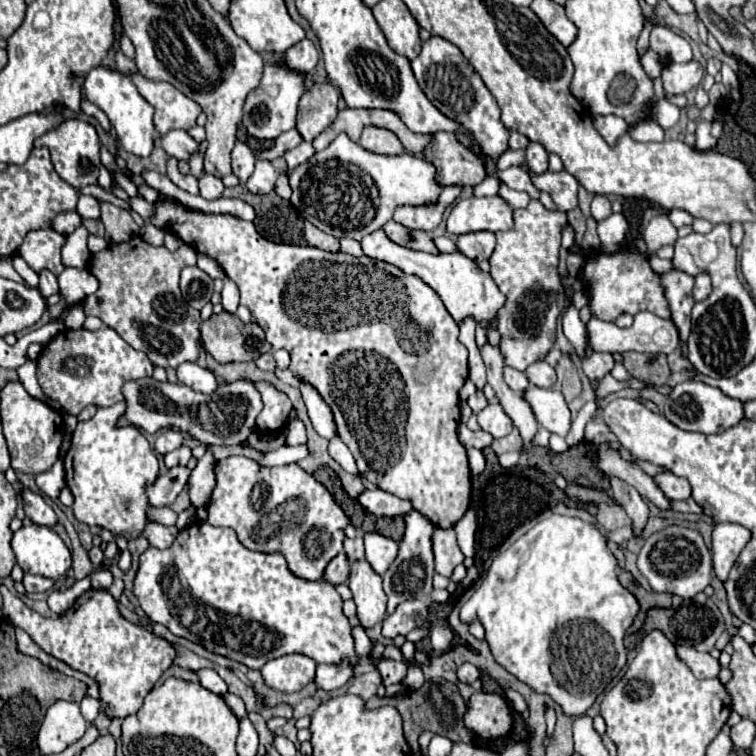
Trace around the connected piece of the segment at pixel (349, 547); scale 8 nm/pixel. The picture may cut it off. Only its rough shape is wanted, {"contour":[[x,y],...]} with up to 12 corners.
{"contour":[[363,535],[345,539],[349,561],[365,559]]}

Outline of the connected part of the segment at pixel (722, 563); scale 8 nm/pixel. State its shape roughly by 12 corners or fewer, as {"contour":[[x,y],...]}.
{"contour":[[737,523],[713,529],[713,569],[727,581],[729,569],[751,539]]}

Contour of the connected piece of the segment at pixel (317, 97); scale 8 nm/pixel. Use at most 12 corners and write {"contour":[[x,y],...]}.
{"contour":[[315,83],[299,101],[295,129],[313,141],[337,117],[339,91]]}

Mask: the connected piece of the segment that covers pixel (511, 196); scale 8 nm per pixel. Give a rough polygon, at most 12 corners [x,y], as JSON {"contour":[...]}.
{"contour":[[505,183],[499,195],[513,209],[525,209],[531,197],[525,191],[513,191]]}

